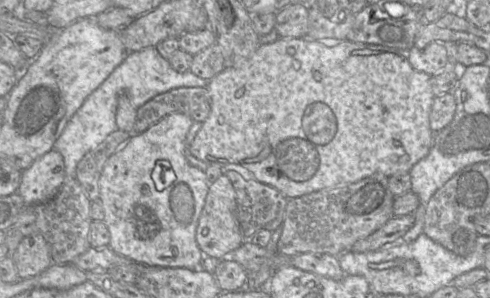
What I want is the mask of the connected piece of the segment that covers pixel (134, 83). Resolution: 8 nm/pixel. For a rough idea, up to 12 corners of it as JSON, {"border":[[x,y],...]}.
{"border":[[155,46],[128,52],[85,99],[54,143],[66,179],[117,130],[118,97],[138,109],[179,87],[177,72]]}

